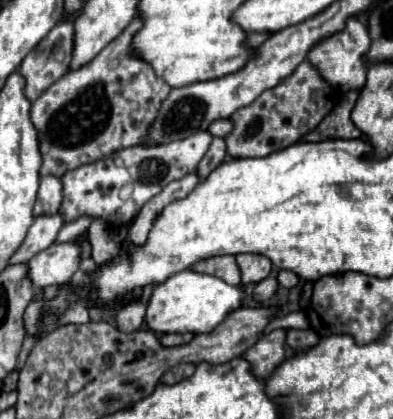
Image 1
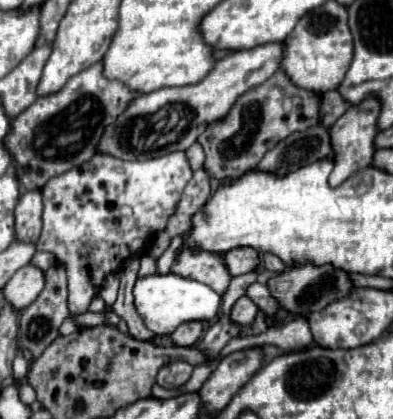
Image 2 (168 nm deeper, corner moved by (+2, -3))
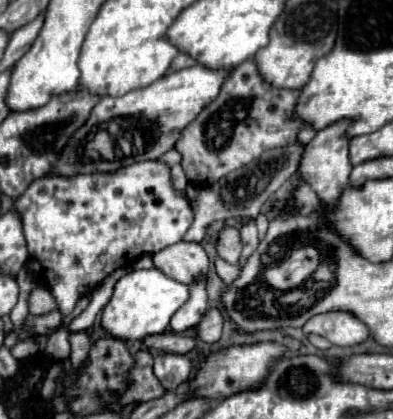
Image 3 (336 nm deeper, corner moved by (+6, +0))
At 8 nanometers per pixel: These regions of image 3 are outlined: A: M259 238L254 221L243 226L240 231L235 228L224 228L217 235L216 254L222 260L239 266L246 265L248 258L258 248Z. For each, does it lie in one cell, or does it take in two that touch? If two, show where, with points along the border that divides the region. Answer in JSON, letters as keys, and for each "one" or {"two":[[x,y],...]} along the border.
{"A":{"two":[[239,231],[242,244],[239,263]]}}

